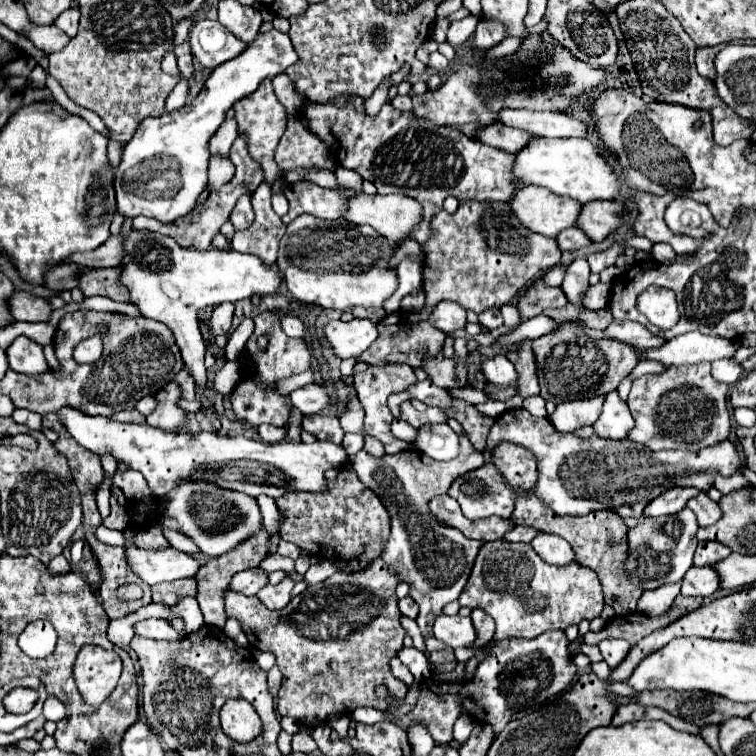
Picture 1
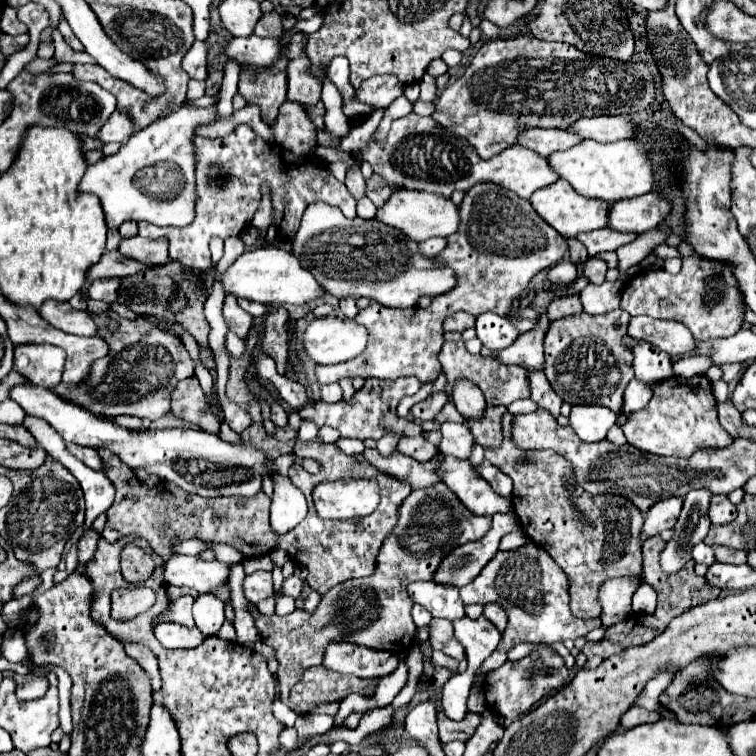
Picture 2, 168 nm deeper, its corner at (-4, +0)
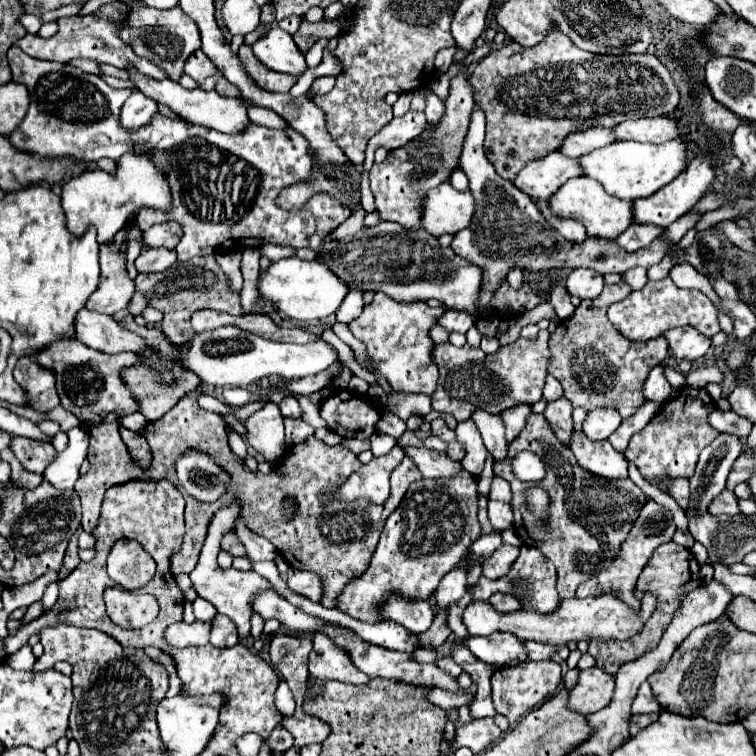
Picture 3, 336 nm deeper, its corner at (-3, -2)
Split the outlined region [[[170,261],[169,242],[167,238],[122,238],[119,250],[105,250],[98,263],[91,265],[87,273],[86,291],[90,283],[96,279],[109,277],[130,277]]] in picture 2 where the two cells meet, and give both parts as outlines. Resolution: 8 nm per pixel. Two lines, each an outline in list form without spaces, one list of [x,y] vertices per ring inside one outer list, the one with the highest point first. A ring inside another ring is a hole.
[[[122,238],[119,244],[119,254],[138,262],[163,266],[170,261],[169,242],[167,238]]]
[[[105,250],[100,261],[90,266],[83,290],[86,291],[90,283],[94,282],[96,279],[130,277],[130,275],[136,275],[138,272],[144,272],[156,267],[157,265],[138,262],[135,259],[128,259],[124,257],[124,255],[119,254],[119,250],[113,252]]]

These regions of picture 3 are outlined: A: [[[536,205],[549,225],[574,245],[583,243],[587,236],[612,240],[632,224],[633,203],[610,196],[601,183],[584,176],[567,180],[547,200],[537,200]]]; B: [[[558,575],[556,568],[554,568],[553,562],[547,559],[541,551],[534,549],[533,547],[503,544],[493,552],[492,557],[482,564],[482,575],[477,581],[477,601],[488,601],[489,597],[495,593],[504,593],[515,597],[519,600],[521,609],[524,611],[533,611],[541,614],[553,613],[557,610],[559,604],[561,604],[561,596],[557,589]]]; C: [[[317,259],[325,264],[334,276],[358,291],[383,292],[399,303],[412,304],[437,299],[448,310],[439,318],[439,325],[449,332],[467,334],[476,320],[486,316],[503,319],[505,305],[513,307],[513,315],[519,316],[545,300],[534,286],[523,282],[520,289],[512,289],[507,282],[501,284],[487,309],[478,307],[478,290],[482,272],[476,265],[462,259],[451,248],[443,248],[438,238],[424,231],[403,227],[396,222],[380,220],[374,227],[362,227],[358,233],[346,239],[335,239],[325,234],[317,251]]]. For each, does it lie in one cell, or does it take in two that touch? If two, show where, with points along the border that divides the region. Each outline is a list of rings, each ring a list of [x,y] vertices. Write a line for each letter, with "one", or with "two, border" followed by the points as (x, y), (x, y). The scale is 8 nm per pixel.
A: two, border (547, 200), (549, 211), (553, 215), (562, 219), (577, 220), (582, 224), (587, 235)
B: two, border (520, 548), (509, 569), (502, 576), (489, 578), (482, 575)
C: two, border (448, 309), (452, 308), (468, 312), (476, 319)

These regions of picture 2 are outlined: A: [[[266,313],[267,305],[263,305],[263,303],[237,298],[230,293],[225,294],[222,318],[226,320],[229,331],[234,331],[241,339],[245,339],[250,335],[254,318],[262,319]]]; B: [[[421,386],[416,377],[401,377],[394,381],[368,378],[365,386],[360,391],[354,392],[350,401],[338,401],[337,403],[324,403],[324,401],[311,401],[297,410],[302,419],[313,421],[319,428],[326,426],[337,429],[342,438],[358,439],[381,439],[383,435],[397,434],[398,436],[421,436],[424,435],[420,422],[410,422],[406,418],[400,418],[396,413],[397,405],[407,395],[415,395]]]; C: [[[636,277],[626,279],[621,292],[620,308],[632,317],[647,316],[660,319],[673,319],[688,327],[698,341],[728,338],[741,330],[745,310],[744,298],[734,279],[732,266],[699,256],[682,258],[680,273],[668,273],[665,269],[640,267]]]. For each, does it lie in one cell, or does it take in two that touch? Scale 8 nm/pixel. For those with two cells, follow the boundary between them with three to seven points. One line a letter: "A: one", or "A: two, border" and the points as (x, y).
A: two, border (237, 298), (237, 304), (255, 317)
B: one
C: one

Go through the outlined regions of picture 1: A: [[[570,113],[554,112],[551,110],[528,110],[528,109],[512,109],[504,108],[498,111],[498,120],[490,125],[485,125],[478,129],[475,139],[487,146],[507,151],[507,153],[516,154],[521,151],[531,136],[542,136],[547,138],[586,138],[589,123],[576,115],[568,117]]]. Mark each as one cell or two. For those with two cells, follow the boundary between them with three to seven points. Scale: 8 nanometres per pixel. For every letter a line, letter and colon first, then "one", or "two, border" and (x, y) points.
A: two, border (497, 122), (517, 127), (524, 130), (530, 136)

